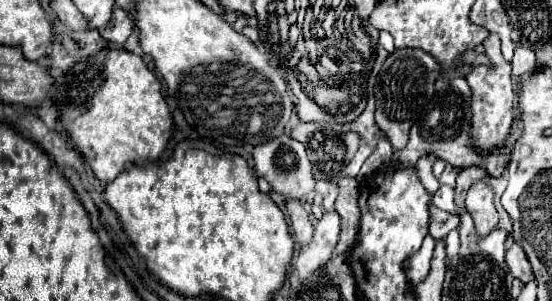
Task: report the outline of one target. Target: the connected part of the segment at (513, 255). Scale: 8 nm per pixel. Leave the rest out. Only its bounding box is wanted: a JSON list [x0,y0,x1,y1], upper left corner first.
[507,242,533,284]

